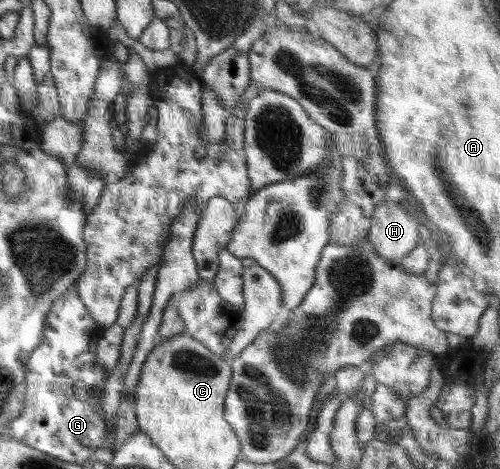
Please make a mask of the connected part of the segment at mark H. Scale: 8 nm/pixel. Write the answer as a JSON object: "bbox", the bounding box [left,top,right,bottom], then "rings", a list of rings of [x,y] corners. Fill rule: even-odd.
{"bbox":[368,199,419,263],"rings":[[[383,199],[371,215],[368,239],[377,256],[399,263],[419,241],[418,224],[405,207]]]}

